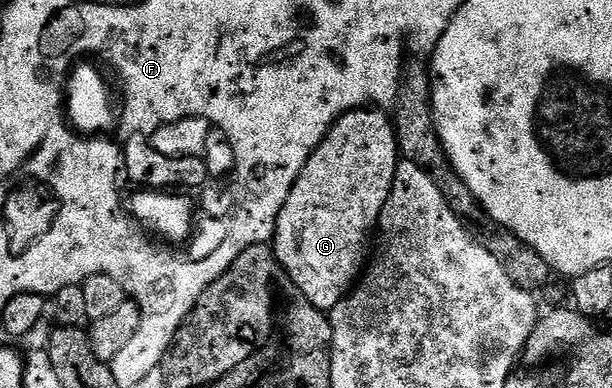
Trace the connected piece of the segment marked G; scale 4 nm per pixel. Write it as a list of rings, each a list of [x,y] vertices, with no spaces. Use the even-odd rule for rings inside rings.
[[[372,106],[356,108],[336,119],[294,182],[276,219],[274,247],[278,262],[286,274],[290,274],[294,286],[298,286],[298,290],[302,290],[302,294],[306,294],[306,298],[310,298],[318,310],[331,313],[332,308],[338,306],[338,302],[342,302],[359,281],[366,264],[364,247],[368,244],[368,235],[371,232],[373,235],[380,223],[380,215],[394,182],[397,163],[396,129],[389,113]]]

